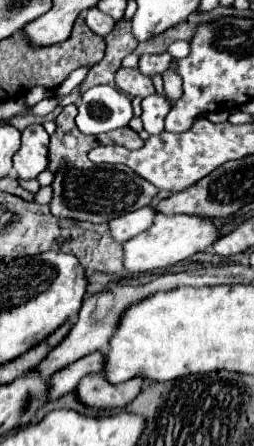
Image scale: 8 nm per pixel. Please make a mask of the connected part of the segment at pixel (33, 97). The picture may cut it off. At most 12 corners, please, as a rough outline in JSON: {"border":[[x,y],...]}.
{"border":[[35,86],[25,94],[25,104],[34,106],[52,92]]}

